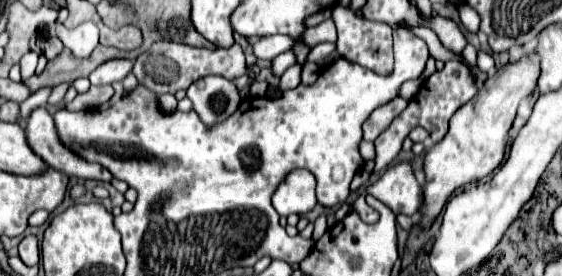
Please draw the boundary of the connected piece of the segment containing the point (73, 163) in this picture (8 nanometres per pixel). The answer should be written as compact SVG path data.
M39 107L27 119L27 141L31 149L53 169L63 171L65 175L75 175L81 179L97 179L97 181L111 181L113 175L99 163L91 163L77 155L75 151L67 149L57 135L57 127L53 115Z

